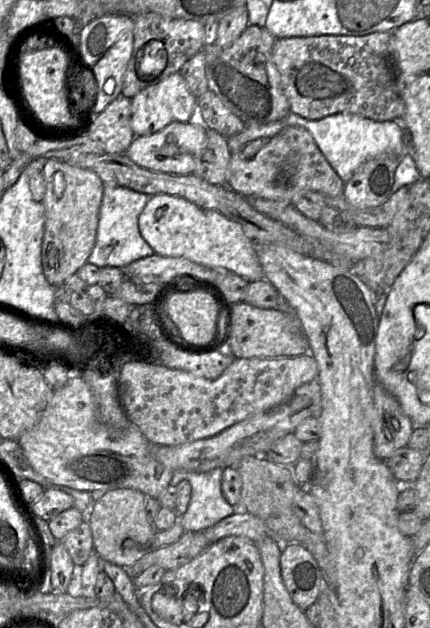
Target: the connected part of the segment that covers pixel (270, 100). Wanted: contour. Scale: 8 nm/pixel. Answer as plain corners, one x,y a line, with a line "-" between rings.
248,25
229,47
222,48
215,44
204,46
209,91
245,126
266,125
279,121
290,113
290,105
272,58
276,39
265,27

